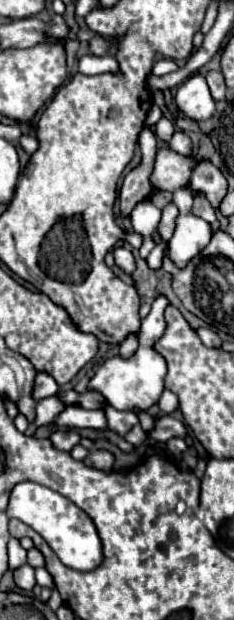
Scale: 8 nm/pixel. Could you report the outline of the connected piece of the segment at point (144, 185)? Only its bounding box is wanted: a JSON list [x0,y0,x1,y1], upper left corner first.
[120,133,156,217]

